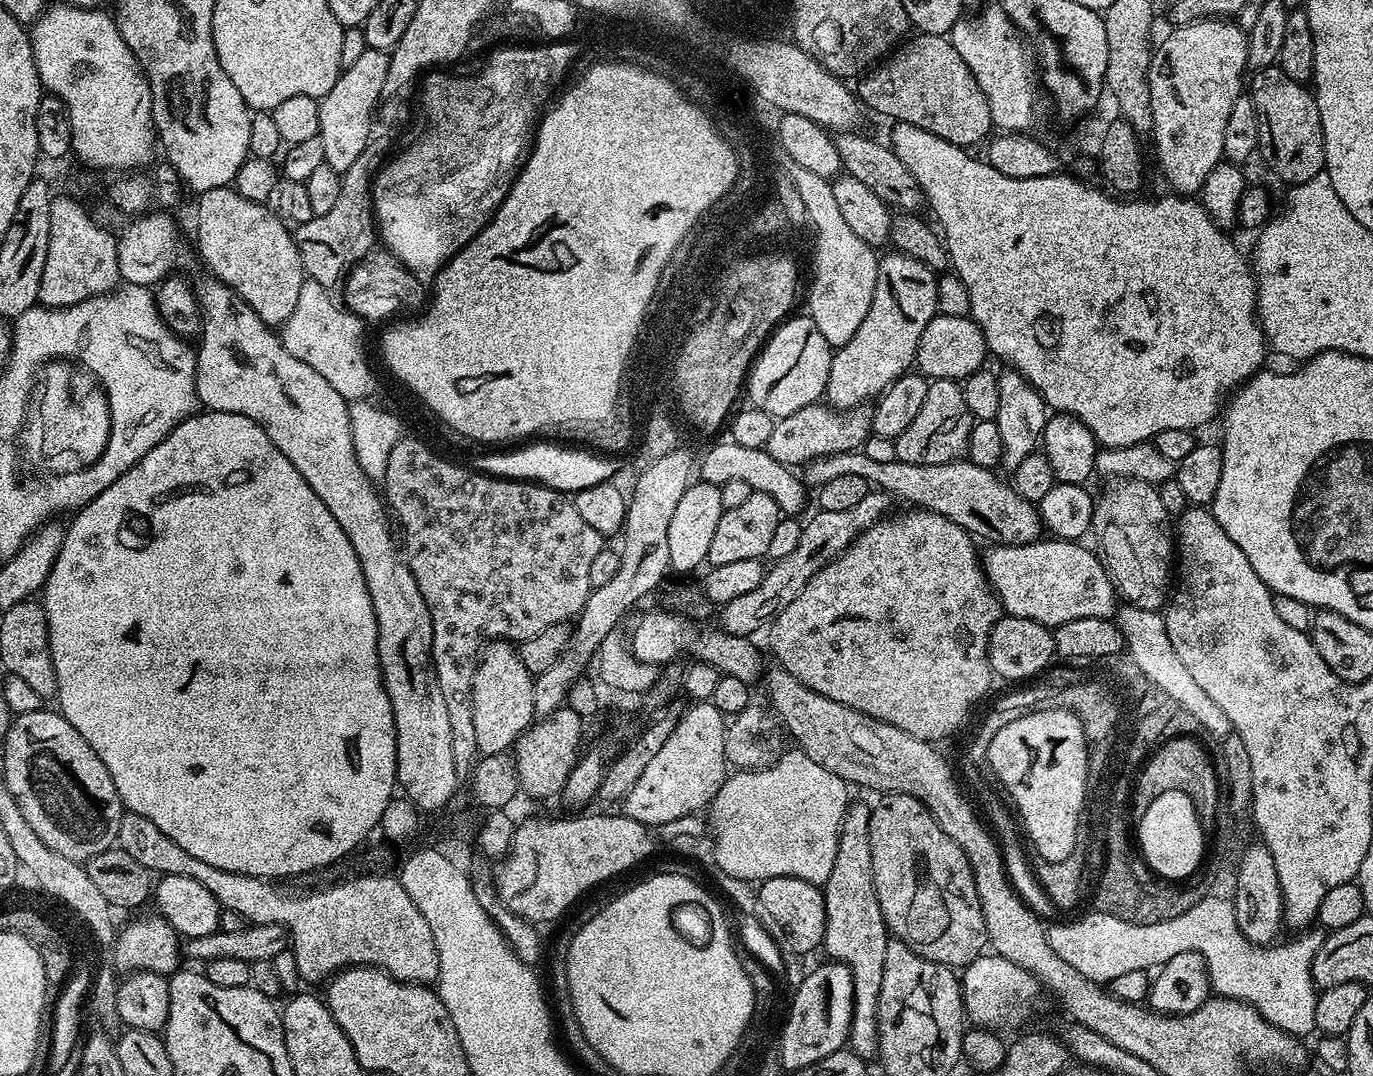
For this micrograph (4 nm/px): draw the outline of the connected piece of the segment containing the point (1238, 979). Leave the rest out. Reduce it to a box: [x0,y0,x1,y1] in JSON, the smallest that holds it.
[1048,894,1327,1038]

